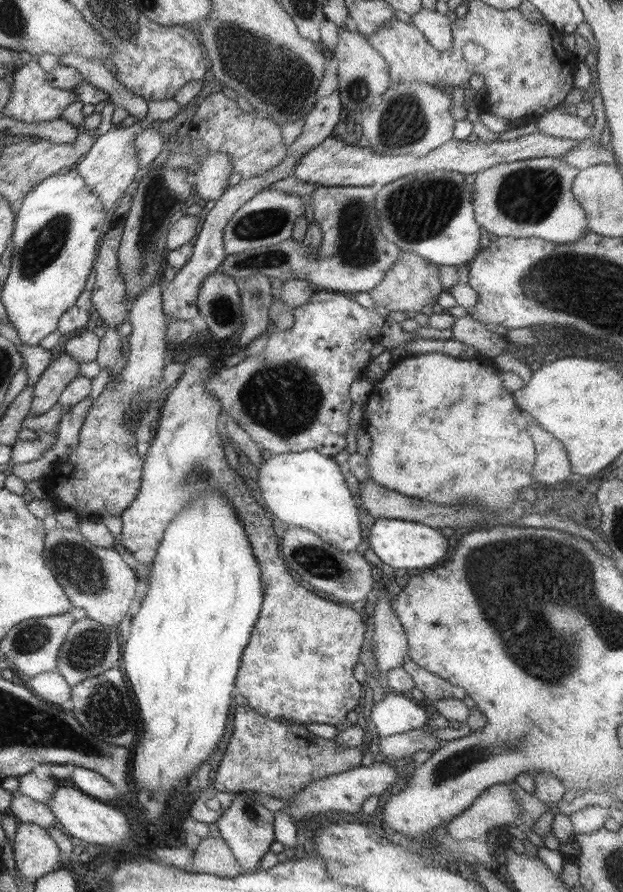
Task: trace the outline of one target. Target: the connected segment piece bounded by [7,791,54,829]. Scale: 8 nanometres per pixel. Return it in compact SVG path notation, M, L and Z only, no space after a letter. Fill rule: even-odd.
M19 792L13 793L11 798L9 811L13 818L17 818L22 823L33 823L41 828L46 829L54 823L53 813L45 804L21 795Z

